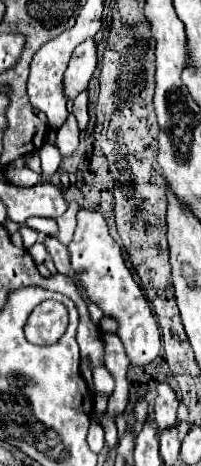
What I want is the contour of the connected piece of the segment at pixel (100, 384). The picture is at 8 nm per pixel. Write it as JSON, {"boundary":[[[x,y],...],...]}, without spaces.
{"boundary":[[[96,367],[92,373],[92,381],[94,381],[96,395],[110,395],[114,391],[114,379],[106,371],[106,367]]]}

